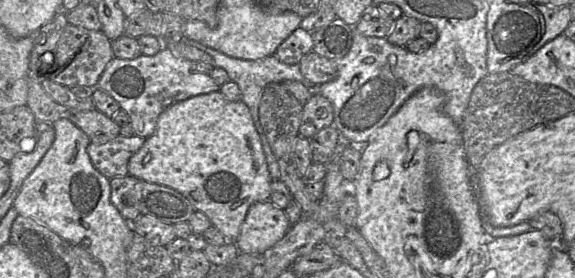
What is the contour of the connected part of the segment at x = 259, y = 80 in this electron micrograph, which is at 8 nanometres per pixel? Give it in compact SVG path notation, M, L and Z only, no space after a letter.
M182 36L181 41L187 45L192 45L196 44L196 48L199 48L202 51L205 51L208 53L210 56L212 56L215 65L218 67L221 67L226 70L228 73L228 76L230 80L234 81L238 86L242 94L242 101L248 106L250 113L252 115L252 119L254 122L254 126L259 134L262 147L264 150L264 154L266 157L266 162L269 170L269 174L272 178L274 179L279 179L280 177L280 170L279 170L279 165L278 162L273 154L273 151L269 145L269 142L264 134L264 131L262 129L262 126L260 124L259 120L259 103L260 99L262 96L262 92L264 87L271 83L271 82L284 82L284 81L299 81L302 82L304 85L307 87L313 87L310 82L308 82L302 75L299 65L288 65L283 62L281 62L276 55L269 55L261 59L256 59L256 60L245 60L245 59L239 59L235 57L231 57L229 55L226 55L216 49L213 49L211 47L208 47L204 44L202 44L199 41L196 41L194 39L188 38L186 36Z

